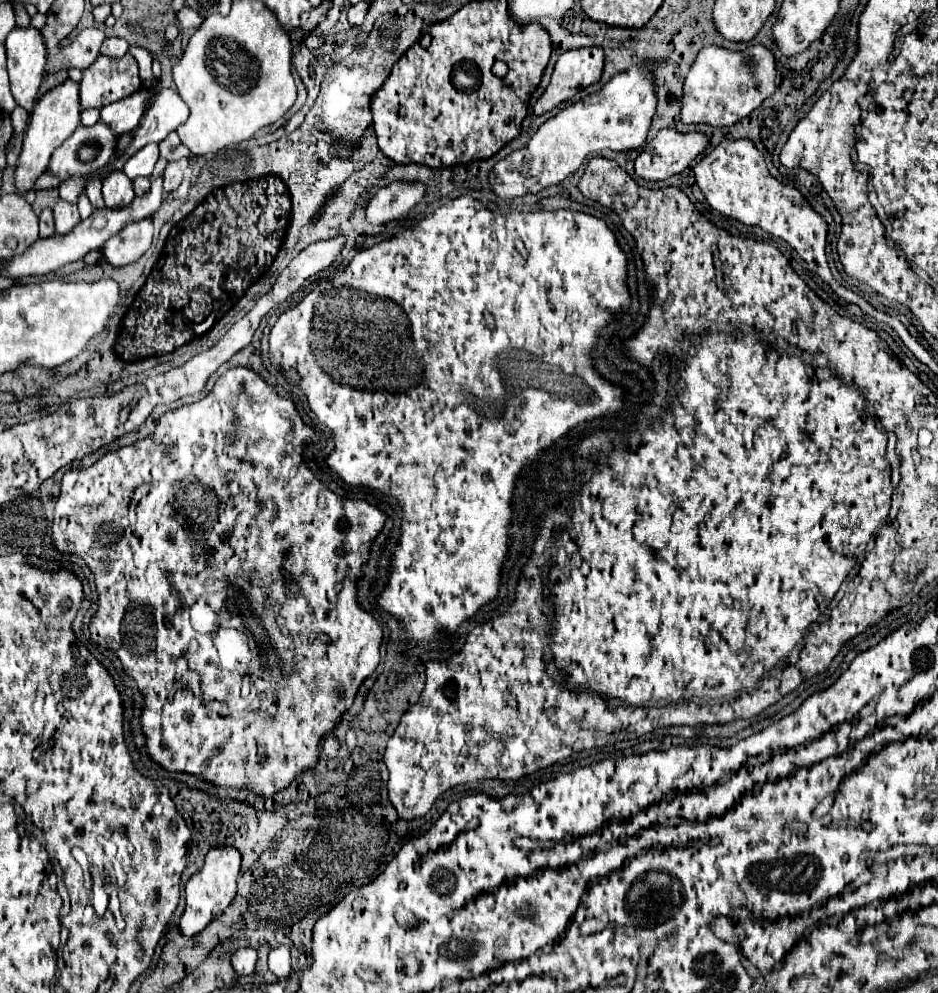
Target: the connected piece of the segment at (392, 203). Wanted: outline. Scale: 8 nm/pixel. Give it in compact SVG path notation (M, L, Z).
M394 181L370 199L366 207L366 223L368 225L386 225L390 221L404 221L410 217L414 207L424 199L426 187L424 183L404 183Z

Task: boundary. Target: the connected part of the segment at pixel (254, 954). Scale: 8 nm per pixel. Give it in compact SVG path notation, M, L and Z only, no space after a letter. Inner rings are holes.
M252 947L238 949L232 955L232 965L238 975L252 975L256 971L256 963L258 963L258 951Z

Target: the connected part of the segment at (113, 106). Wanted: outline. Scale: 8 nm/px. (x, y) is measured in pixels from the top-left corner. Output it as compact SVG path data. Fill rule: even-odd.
M156 87L140 89L132 97L124 97L116 103L110 103L108 107L102 107L100 121L110 125L110 129L114 129L114 133L118 133L118 135L132 131L134 127L138 127L142 111L144 111L144 103L150 99L150 95L154 91L156 91Z

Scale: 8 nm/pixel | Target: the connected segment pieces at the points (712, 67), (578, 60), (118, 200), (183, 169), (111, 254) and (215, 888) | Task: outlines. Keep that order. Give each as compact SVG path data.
M750 45L744 51L732 51L724 47L704 47L684 81L682 111L684 123L708 123L714 127L734 125L748 117L762 105L764 99L776 91L776 59L764 45Z
M602 47L572 49L562 53L554 67L550 85L534 103L534 115L542 115L558 107L562 101L572 99L580 89L600 81L602 69L604 69Z
M114 171L104 179L104 201L106 205L110 205L110 209L122 209L124 205L130 205L130 201L134 199L134 189L132 183L128 181L128 177L122 171Z
M180 159L180 161L172 161L166 165L164 171L164 193L176 191L182 183L182 179L188 173L188 159Z
M144 219L126 225L116 237L106 241L102 253L114 267L124 267L138 261L152 245L152 221Z
M214 847L208 851L204 867L192 875L186 883L186 907L180 919L180 931L186 937L192 937L200 933L214 917L222 915L224 909L230 905L230 901L236 895L236 879L240 875L240 851L234 847Z

